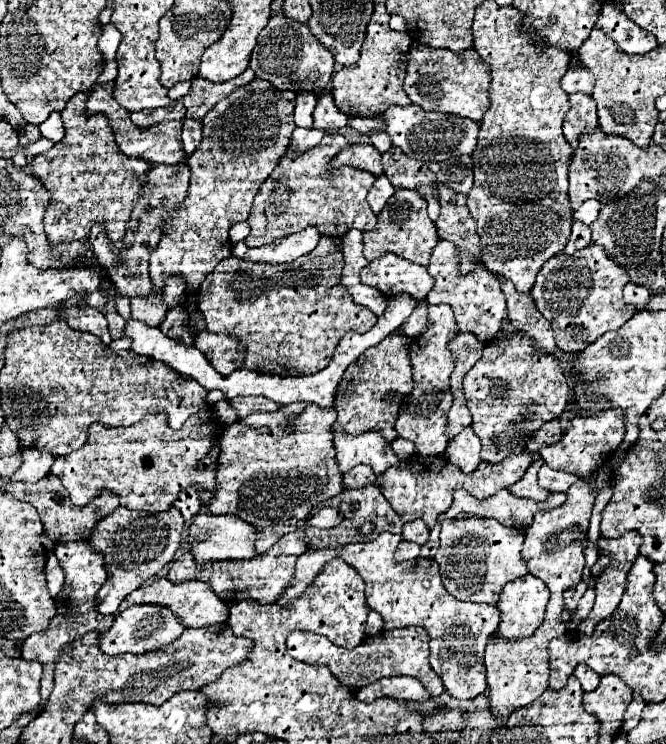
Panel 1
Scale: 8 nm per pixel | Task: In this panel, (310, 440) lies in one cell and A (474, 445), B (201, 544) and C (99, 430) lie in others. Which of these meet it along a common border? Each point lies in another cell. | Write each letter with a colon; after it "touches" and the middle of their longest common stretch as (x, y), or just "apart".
A: apart
B: touches (234, 515)
C: touches (214, 486)

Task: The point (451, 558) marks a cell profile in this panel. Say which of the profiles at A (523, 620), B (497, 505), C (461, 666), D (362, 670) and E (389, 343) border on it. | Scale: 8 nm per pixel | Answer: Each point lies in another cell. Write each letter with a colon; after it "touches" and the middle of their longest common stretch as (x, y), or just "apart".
A: touches (506, 582)
B: touches (492, 519)
C: touches (453, 595)
D: apart
E: apart

